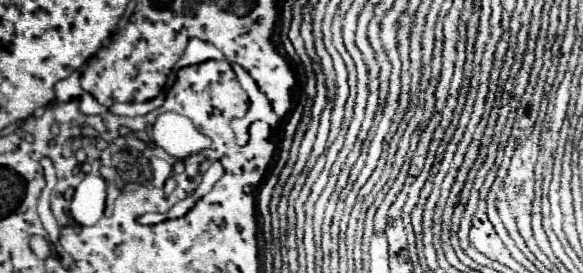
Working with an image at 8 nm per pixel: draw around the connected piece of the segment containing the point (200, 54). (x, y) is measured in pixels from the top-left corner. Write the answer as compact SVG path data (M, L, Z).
M192 38L187 45L184 55L181 56L176 65L179 66L179 63L182 63L182 65L199 64L209 59L220 61L224 60L225 56L213 44L198 38Z

